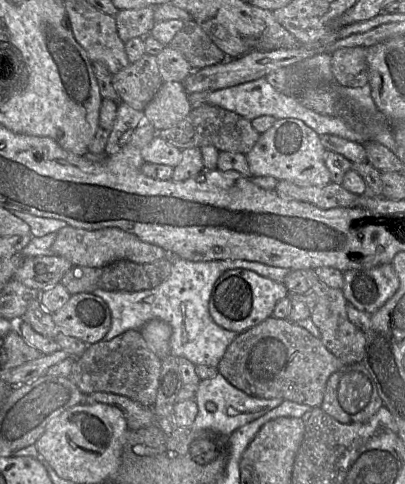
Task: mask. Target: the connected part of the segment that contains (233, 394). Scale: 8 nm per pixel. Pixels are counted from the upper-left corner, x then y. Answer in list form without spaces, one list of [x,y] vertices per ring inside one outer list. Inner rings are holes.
[[[220,374],[210,379],[200,380],[196,388],[194,400],[198,406],[198,413],[189,429],[191,431],[214,430],[227,436],[230,436],[243,425],[263,416],[284,401],[283,399],[260,399],[249,396],[232,386]],[[207,402],[215,404],[216,410],[214,412],[206,410],[205,404]]]

